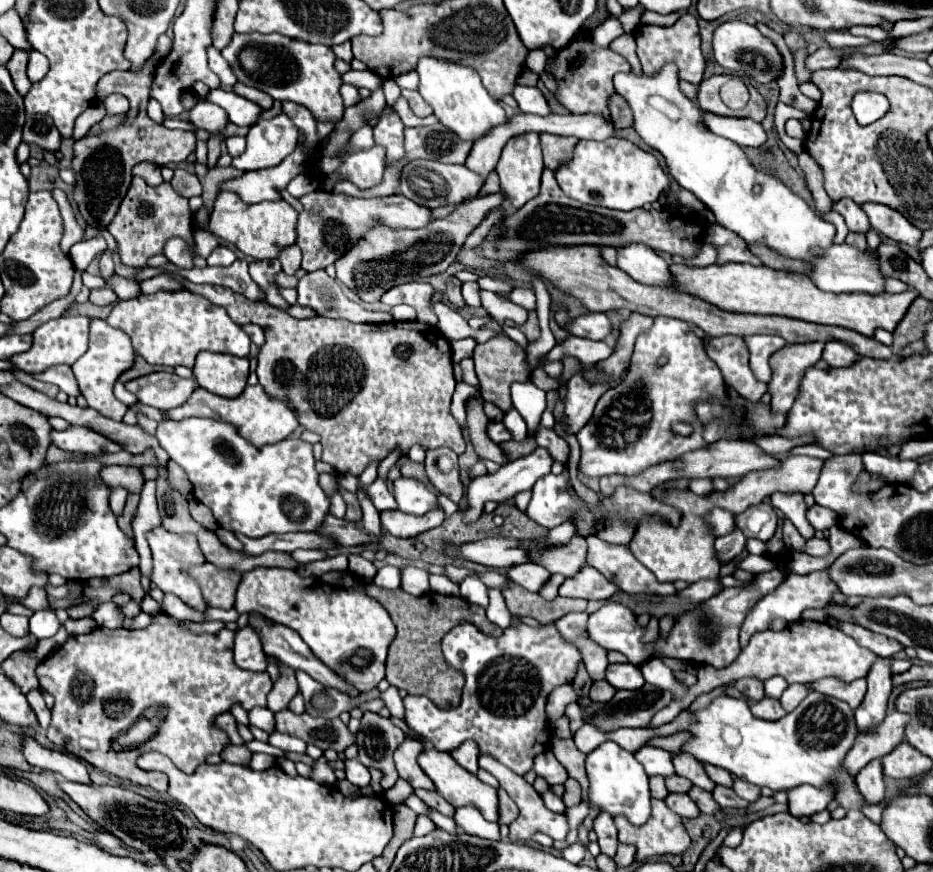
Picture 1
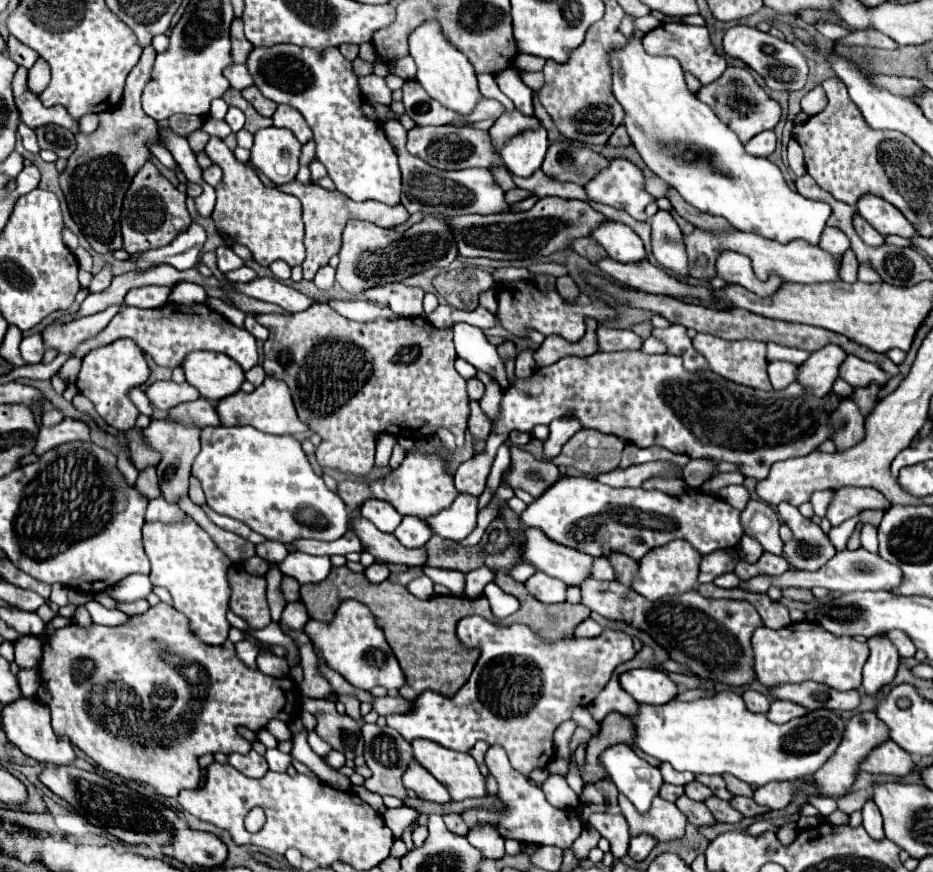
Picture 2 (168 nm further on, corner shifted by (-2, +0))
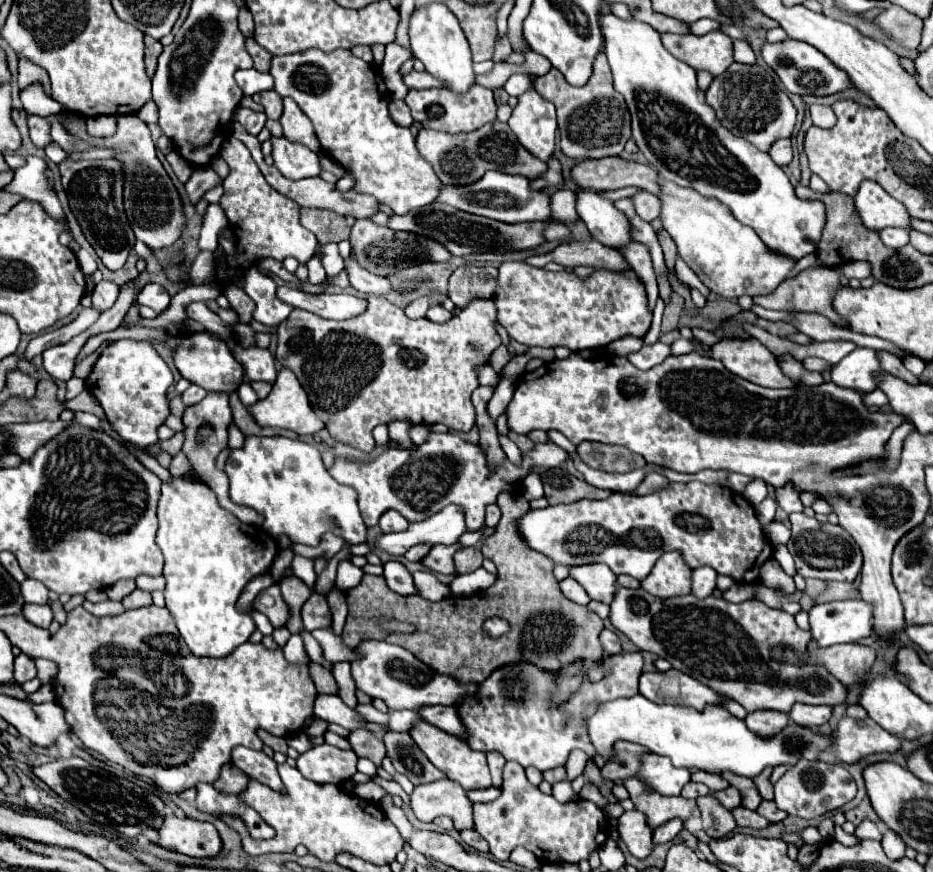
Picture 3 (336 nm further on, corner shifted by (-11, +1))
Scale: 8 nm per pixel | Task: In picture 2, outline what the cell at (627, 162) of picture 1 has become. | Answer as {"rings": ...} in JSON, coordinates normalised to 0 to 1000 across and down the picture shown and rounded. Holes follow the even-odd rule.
{"rings":[[[654,183],[652,193],[632,206],[626,218],[637,232],[669,241],[684,255],[695,252],[690,239],[701,229],[690,218],[688,195],[673,183]]]}

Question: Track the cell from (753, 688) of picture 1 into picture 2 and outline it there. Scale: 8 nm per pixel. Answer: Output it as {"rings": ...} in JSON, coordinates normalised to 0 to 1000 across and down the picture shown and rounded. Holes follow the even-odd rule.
{"rings":[[[800,791],[800,794],[795,796],[795,803],[797,803],[797,807],[800,807],[800,812],[802,812],[804,817],[823,819],[823,814],[825,814],[825,803],[823,803],[819,796],[810,794],[810,791]]]}

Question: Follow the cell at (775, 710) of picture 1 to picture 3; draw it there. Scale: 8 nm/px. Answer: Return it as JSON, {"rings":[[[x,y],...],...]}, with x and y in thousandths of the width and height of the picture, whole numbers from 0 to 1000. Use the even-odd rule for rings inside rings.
{"rings":[[[852,806],[850,813],[846,815],[846,825],[854,831],[863,831],[863,834],[876,834],[886,829],[891,822],[891,811],[882,811],[882,808],[863,808],[863,806]]]}

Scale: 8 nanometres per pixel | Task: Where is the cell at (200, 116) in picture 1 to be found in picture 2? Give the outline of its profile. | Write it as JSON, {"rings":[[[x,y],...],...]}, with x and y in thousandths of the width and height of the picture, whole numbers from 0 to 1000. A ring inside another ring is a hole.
{"rings":[[[229,188],[229,190],[225,190],[225,193],[221,193],[221,195],[217,197],[217,206],[219,206],[221,211],[225,211],[225,213],[234,213],[234,209],[238,206],[238,195]]]}

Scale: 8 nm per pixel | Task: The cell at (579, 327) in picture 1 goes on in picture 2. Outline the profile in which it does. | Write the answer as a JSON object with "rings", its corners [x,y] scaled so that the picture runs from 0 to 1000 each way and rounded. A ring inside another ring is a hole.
{"rings":[[[641,374],[641,397],[647,404],[662,404],[662,401],[686,401],[688,388],[677,378],[660,378],[652,374]]]}

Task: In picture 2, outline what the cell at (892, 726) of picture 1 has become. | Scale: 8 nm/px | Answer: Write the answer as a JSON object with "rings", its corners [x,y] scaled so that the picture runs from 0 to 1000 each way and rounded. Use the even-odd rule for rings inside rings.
{"rings":[[[922,817],[917,821],[913,821],[909,828],[907,828],[907,837],[905,837],[905,844],[902,844],[902,851],[898,856],[898,860],[887,869],[887,874],[872,888],[872,897],[877,899],[877,904],[881,906],[883,913],[905,913],[915,892],[917,892],[917,885],[920,885],[920,876],[924,874],[924,869],[928,869],[928,865],[932,860],[937,860],[945,849],[952,846],[952,835],[945,833],[945,828],[941,828],[939,819],[937,817]]]}

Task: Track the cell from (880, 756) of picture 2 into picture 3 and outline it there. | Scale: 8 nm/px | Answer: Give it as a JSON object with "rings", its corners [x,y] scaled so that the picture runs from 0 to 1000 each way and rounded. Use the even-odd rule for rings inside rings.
{"rings":[[[904,822],[897,838],[893,838],[891,859],[897,861],[901,873],[919,875],[936,864],[961,864],[966,859],[966,850],[955,845],[955,841],[934,825],[916,827],[912,822]]]}

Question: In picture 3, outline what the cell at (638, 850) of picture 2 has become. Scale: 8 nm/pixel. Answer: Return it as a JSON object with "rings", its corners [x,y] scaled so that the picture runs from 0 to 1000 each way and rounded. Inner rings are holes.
{"rings":[[[715,942],[715,946],[708,946],[706,951],[700,953],[700,969],[719,964],[730,951],[732,951],[732,942]]]}

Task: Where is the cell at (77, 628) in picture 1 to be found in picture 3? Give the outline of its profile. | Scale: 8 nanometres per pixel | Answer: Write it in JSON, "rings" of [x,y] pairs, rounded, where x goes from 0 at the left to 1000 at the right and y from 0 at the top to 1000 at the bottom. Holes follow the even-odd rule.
{"rings":[[[119,687],[110,689],[110,692],[95,692],[95,689],[91,689],[89,696],[95,703],[100,703],[100,705],[128,705],[128,703],[134,701],[132,694],[130,694],[130,689],[119,689]]]}

